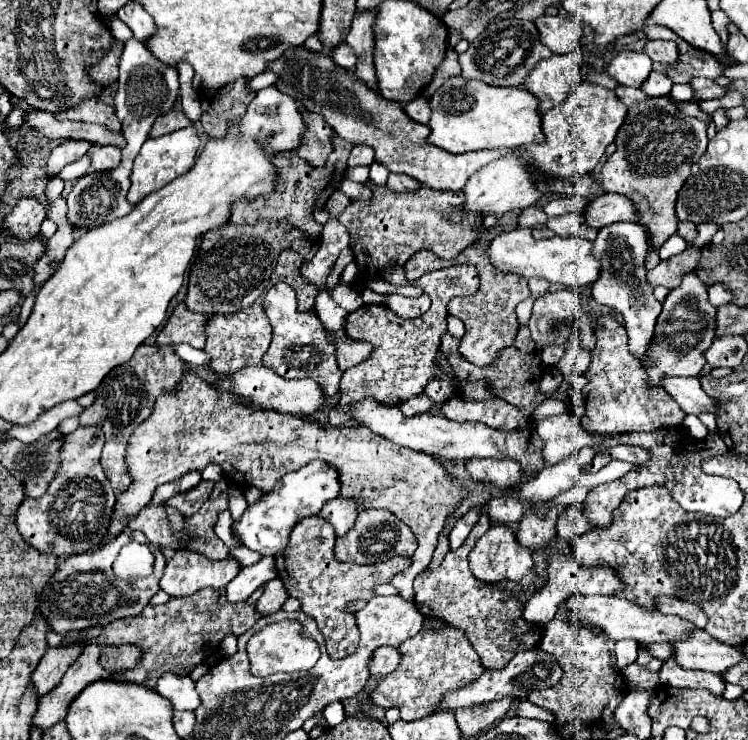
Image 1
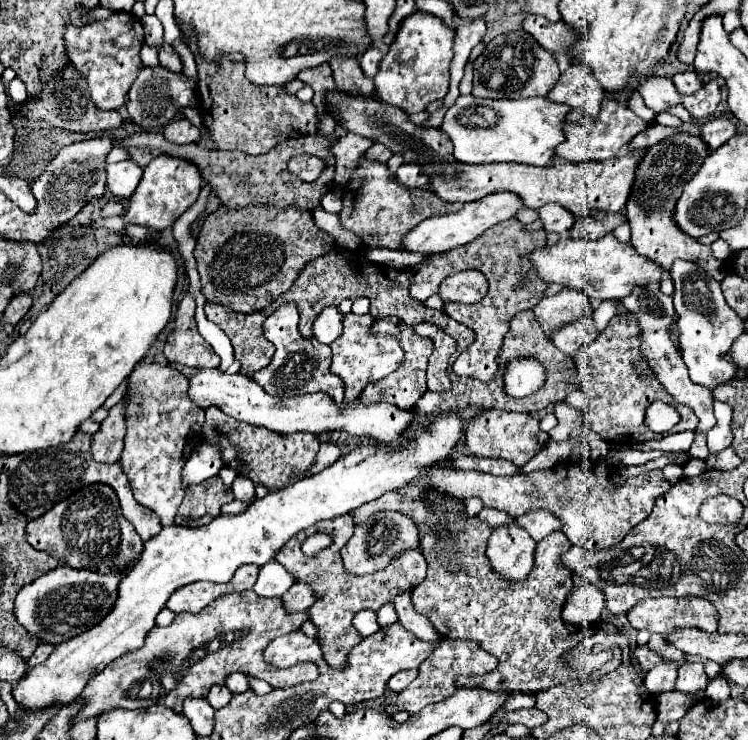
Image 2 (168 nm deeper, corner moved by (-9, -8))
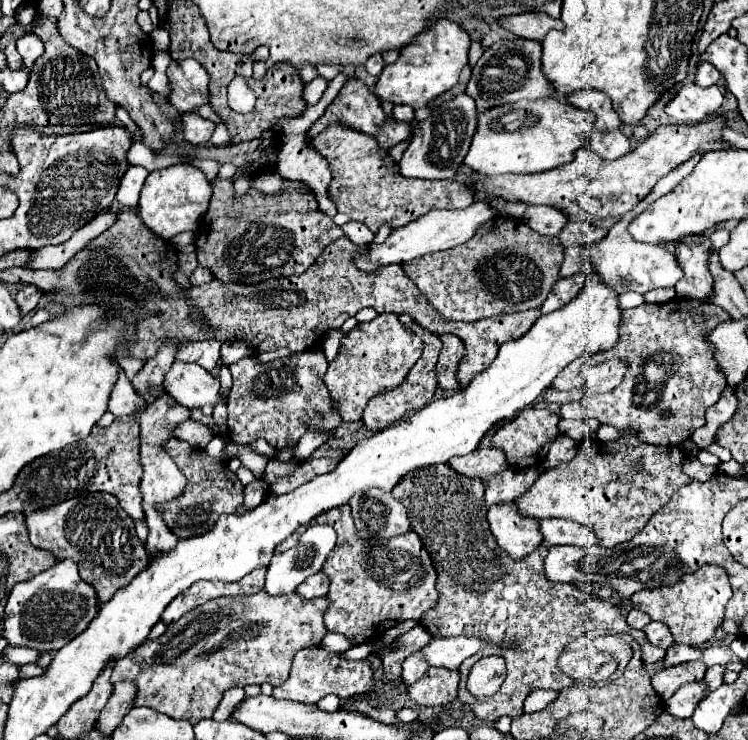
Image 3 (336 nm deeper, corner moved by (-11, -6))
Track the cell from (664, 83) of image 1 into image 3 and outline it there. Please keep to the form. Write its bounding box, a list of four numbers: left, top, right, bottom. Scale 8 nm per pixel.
[695,63,721,87]

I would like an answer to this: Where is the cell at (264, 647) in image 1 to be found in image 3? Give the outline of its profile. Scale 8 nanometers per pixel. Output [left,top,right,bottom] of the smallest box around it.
[111,591,327,723]

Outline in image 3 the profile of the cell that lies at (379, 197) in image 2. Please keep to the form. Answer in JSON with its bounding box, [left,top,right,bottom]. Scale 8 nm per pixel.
[311,125,471,233]

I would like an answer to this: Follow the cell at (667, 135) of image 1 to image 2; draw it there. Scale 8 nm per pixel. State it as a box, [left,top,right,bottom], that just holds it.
[627,133,725,283]

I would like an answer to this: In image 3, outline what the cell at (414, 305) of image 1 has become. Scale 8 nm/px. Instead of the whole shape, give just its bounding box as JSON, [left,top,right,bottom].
[435,335,463,389]

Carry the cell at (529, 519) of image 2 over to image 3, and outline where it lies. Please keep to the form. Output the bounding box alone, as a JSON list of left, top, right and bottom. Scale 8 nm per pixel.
[539,519,597,549]

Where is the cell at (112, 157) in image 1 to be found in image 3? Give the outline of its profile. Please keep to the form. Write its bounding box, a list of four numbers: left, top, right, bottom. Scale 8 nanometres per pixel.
[117,165,149,207]

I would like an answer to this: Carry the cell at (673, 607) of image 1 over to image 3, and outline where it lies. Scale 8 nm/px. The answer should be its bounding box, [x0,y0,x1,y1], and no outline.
[631,565,731,647]

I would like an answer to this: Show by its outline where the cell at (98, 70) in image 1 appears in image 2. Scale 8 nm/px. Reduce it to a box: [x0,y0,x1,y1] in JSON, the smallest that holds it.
[65,11,145,109]

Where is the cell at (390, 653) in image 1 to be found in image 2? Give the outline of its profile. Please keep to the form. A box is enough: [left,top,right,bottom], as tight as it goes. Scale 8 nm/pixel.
[389,669,417,693]

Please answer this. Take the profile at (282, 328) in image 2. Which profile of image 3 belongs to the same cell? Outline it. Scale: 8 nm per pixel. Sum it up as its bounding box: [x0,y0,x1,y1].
[229,349,341,447]

